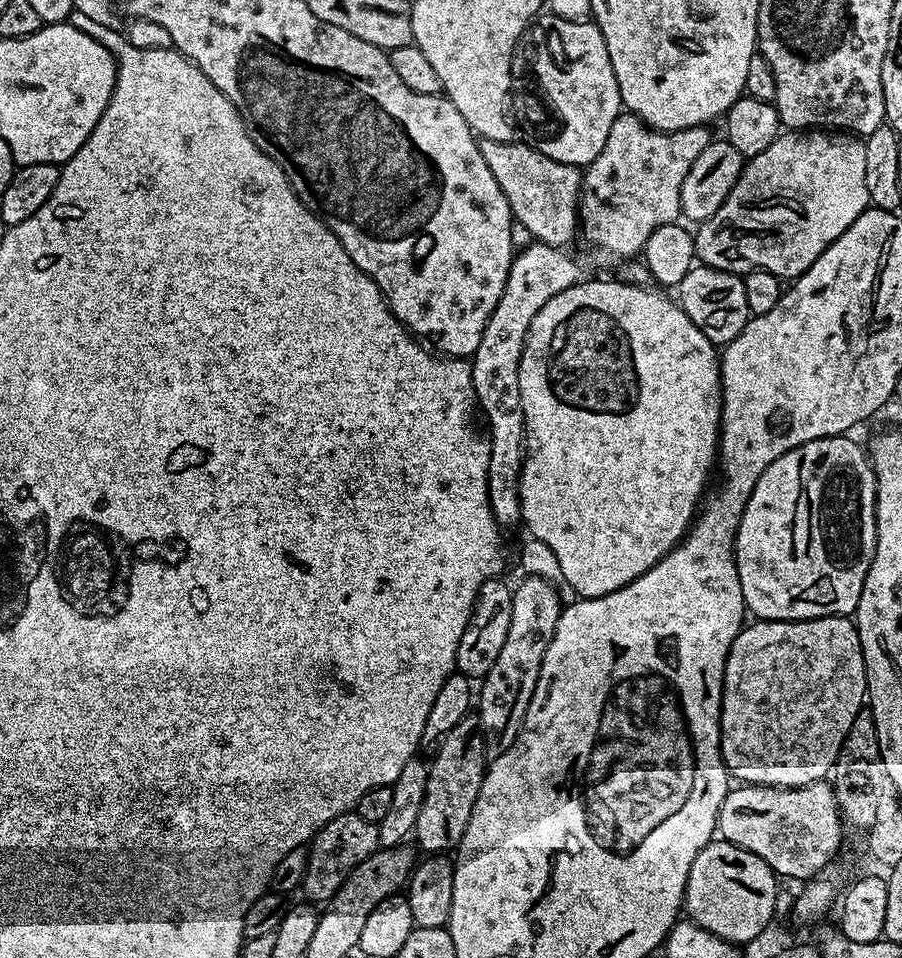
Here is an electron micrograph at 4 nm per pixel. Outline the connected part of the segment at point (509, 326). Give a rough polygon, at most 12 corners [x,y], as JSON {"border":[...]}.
{"border":[[539,242],[513,255],[471,357],[490,433],[488,501],[521,523],[518,362],[530,322],[587,266]]}

